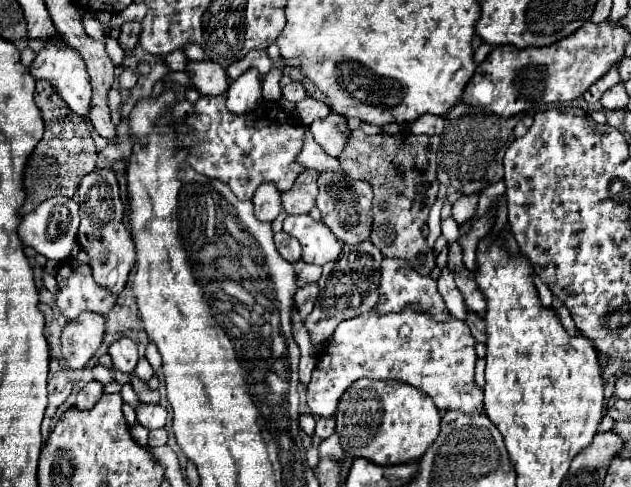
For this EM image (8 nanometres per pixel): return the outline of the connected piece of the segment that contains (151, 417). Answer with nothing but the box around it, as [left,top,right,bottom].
[137,404,167,430]

